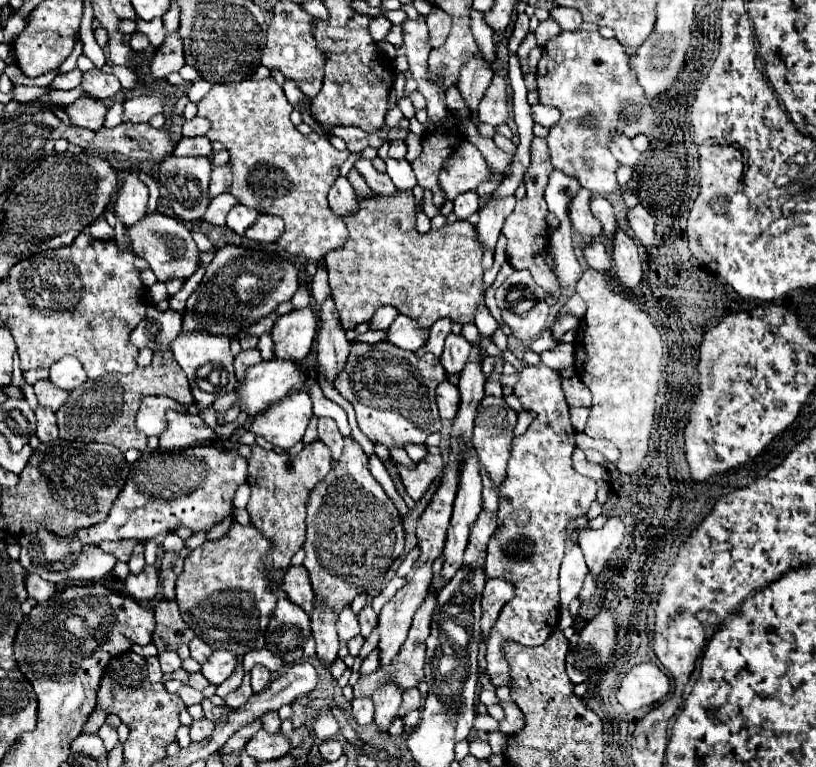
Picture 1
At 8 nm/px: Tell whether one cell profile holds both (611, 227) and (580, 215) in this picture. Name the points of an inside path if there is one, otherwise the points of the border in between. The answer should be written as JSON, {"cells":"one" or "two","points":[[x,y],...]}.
{"cells":"two","points":[[593,195],[592,201],[590,202],[590,210],[591,213],[595,215],[595,217],[603,224],[603,236]]}

